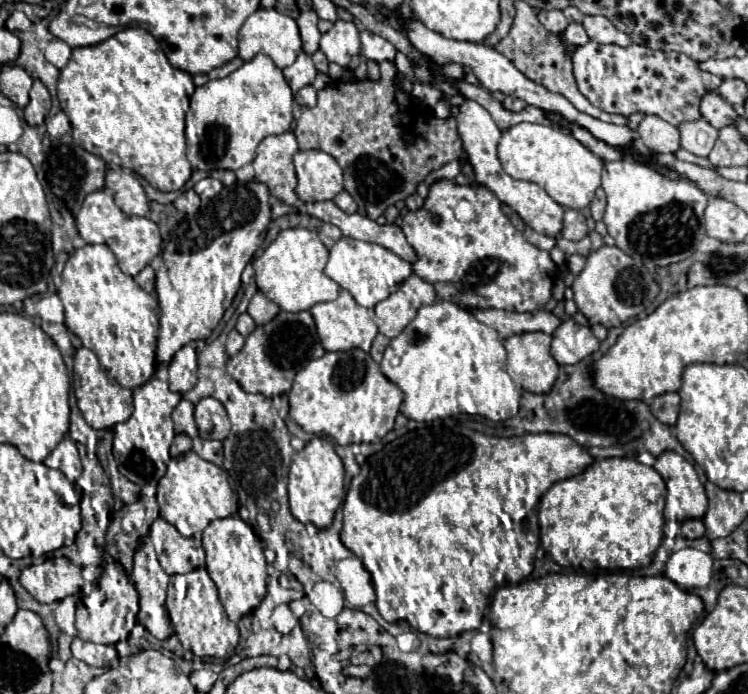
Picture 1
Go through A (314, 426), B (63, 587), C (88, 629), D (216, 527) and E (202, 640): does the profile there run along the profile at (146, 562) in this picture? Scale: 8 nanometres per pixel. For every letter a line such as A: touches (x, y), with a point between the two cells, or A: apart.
A: apart
B: apart
C: touches (137, 596)
D: apart
E: touches (167, 608)

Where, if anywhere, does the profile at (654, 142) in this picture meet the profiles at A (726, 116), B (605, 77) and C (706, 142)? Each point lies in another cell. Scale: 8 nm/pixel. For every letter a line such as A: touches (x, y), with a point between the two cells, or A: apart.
A: apart
B: touches (662, 119)
C: touches (679, 136)

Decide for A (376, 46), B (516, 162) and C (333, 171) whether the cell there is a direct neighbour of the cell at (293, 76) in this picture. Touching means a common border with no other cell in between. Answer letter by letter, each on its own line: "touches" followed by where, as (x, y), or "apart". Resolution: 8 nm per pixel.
A: apart
B: apart
C: apart

